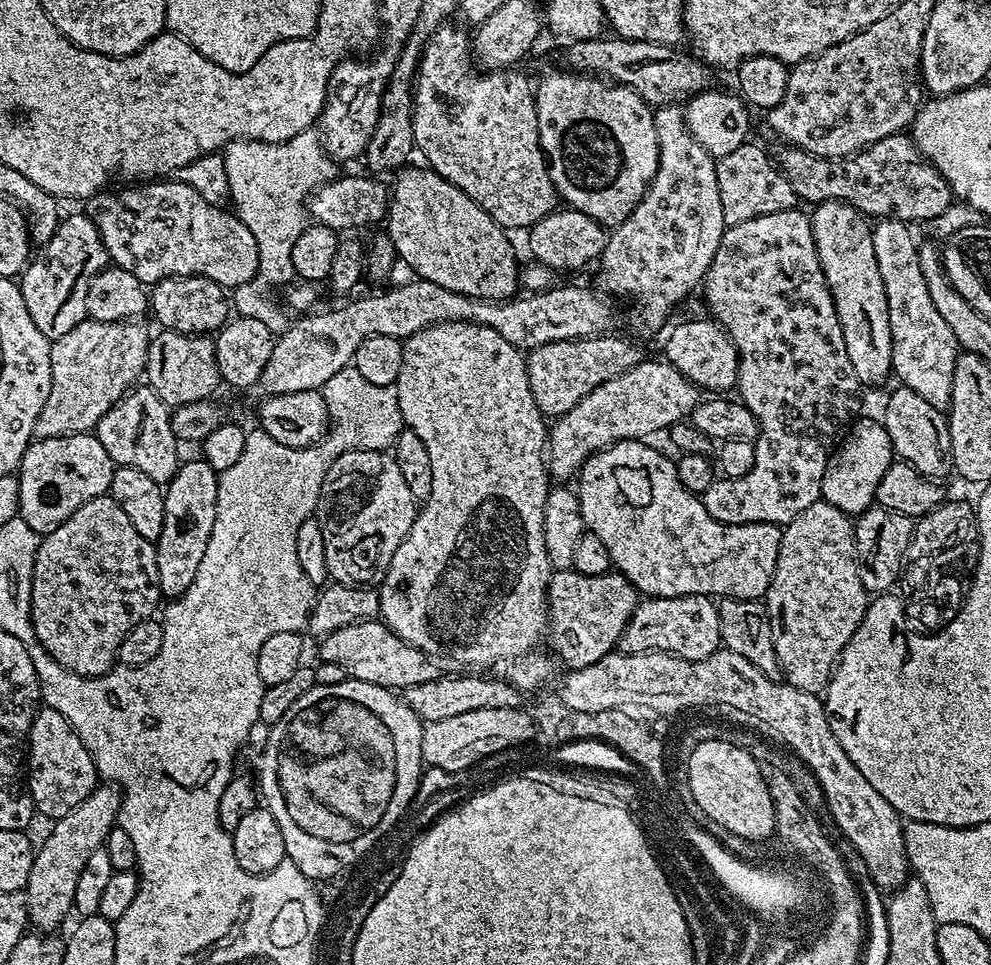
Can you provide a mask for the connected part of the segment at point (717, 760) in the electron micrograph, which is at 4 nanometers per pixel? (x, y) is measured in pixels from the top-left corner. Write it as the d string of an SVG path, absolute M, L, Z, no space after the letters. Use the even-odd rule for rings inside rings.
M702 741L691 745L692 753L688 756L688 792L692 800L704 811L708 820L713 820L720 828L741 836L744 840L764 840L776 831L774 822L774 802L770 798L770 790L766 790L766 782L762 778L762 765L735 746L727 742Z

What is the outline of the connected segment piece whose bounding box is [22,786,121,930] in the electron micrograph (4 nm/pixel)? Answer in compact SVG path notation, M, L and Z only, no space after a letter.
M95 787L84 801L78 802L68 814L57 819L51 825L52 833L45 838L44 845L35 849L30 878L22 890L33 929L55 929L52 927L62 923L64 915L73 911L74 886L78 886L78 874L82 874L82 866L86 866L86 858L90 858L92 851L103 845L108 831L117 823L120 815L121 793L115 787L104 787L108 788Z

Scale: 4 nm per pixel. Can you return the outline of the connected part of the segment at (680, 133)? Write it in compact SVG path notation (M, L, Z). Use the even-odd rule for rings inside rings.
M680 106L656 108L656 133L660 147L660 165L648 192L640 204L624 219L623 224L611 229L604 252L598 261L600 284L609 297L628 296L632 316L644 332L656 332L668 320L668 315L704 283L704 275L714 262L714 254L724 237L726 227L722 218L722 198L718 198L716 160L688 132L684 110Z

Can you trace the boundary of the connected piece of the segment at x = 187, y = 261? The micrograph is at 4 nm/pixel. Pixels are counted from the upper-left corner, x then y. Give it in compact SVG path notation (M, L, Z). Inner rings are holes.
M160 178L155 182L141 183L139 186L120 186L117 188L120 188L117 192L101 190L96 195L87 197L86 215L92 219L98 234L102 238L102 242L108 251L109 261L122 270L134 274L134 277L138 278L143 285L154 286L159 280L165 280L171 276L201 276L202 278L210 278L215 284L219 284L225 289L234 290L240 284L249 284L256 277L260 259L258 258L258 242L254 242L254 234L250 234L247 226L231 211L225 210L221 205L206 202L206 198L202 198L202 194L198 194L198 190L194 190L194 186L183 184L179 178Z

